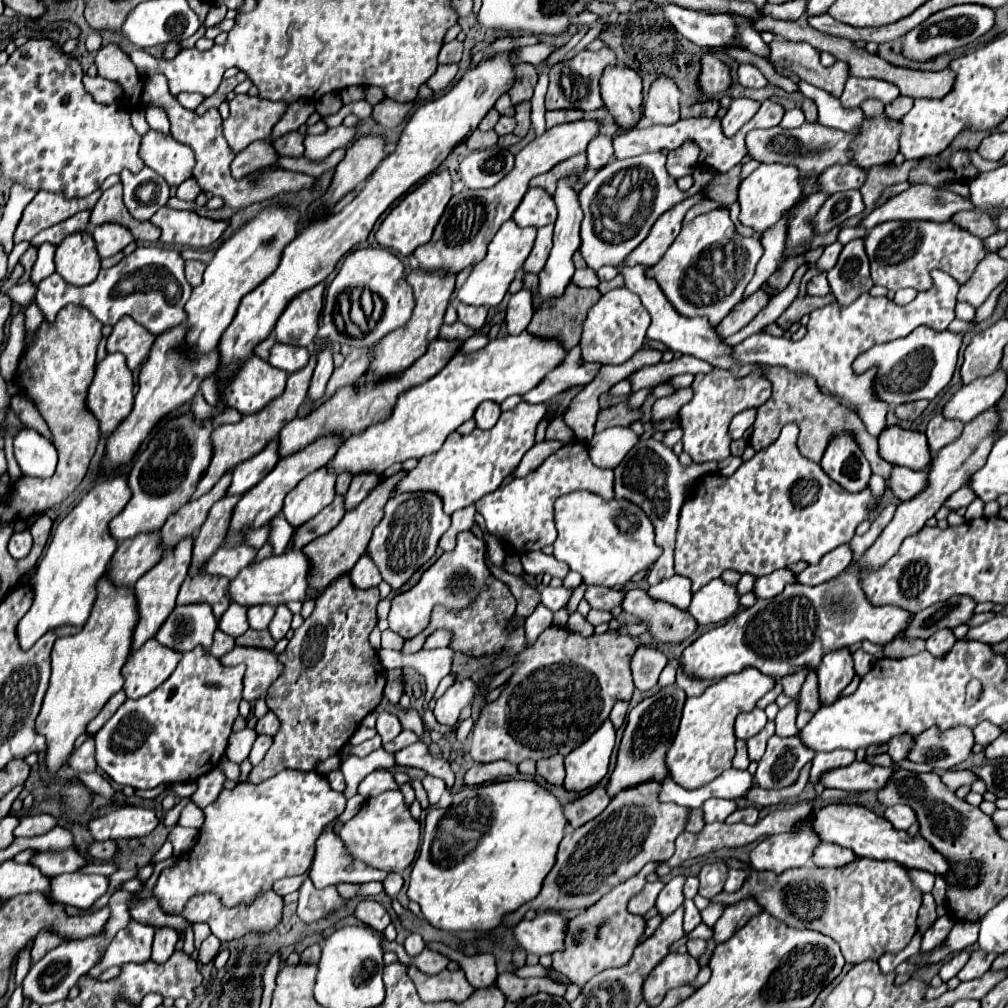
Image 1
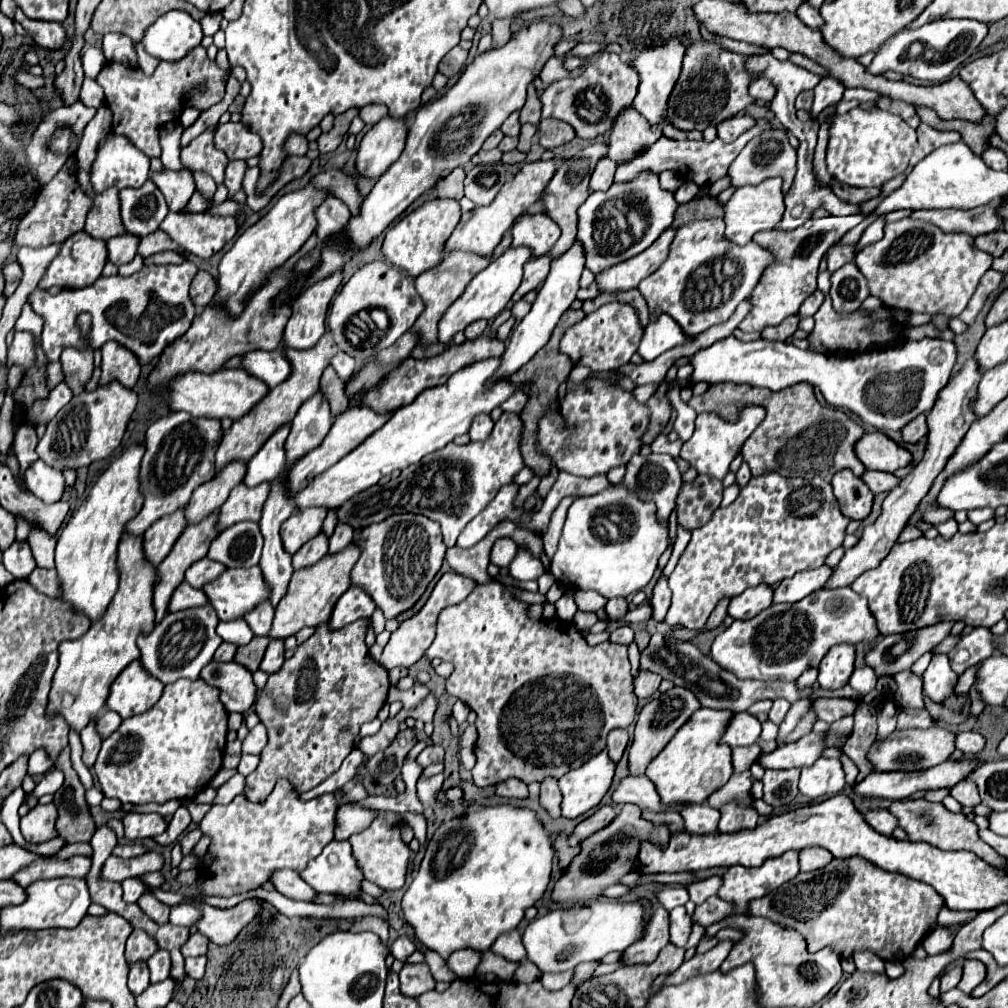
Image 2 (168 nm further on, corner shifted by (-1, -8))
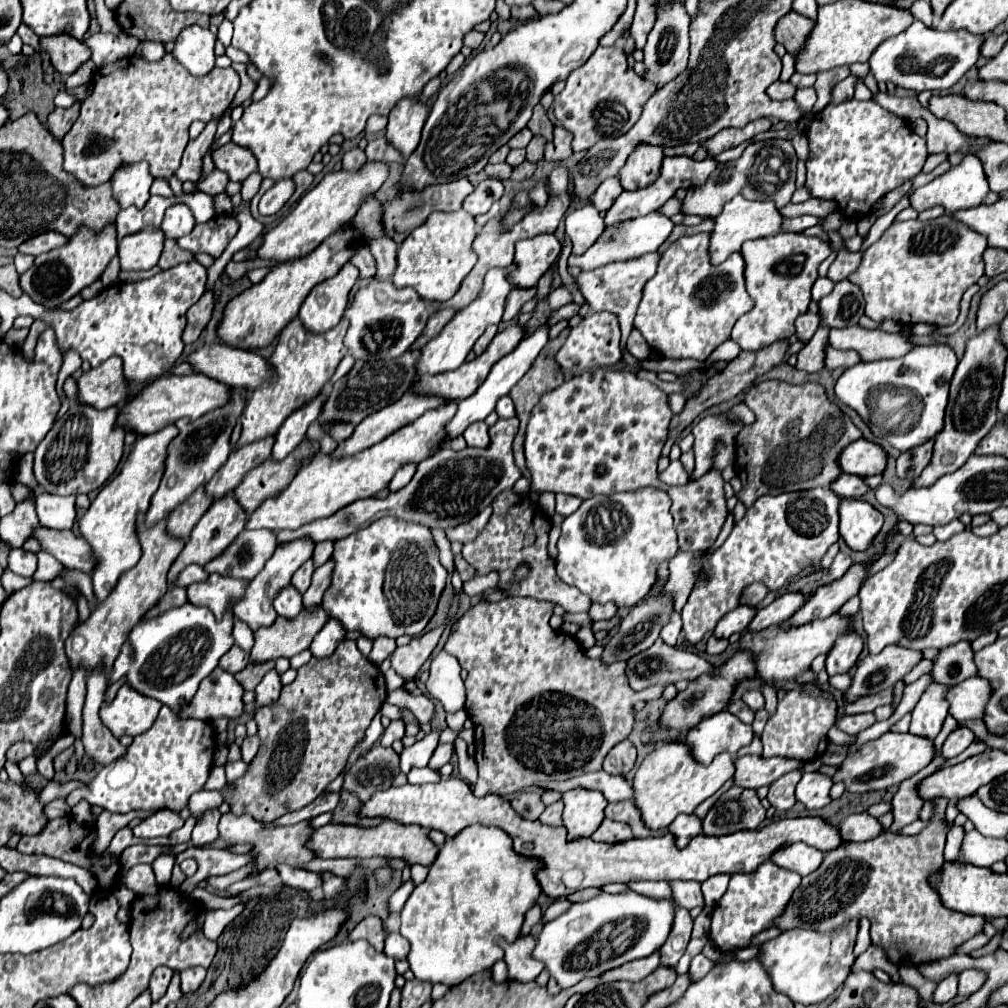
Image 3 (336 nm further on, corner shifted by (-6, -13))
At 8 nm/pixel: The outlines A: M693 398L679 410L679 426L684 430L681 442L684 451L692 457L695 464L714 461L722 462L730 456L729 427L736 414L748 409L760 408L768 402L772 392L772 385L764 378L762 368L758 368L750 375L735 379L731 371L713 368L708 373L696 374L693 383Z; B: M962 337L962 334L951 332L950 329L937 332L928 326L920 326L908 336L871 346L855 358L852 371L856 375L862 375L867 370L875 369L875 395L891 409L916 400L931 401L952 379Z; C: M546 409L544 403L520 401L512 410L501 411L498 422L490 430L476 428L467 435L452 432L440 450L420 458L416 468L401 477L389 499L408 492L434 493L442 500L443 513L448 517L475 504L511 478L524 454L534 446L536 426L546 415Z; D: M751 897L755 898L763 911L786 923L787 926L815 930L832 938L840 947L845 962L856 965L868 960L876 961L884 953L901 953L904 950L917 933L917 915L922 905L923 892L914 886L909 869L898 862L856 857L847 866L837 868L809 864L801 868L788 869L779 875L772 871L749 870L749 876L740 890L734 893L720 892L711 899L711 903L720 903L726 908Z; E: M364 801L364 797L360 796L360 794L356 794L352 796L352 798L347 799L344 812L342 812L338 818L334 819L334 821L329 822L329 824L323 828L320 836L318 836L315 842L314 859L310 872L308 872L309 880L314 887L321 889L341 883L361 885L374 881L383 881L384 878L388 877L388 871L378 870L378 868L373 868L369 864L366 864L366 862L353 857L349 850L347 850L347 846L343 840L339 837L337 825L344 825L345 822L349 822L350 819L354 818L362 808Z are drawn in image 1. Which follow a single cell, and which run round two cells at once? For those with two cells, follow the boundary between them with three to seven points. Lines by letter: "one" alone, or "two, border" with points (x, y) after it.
A: one
B: one
C: one
D: one
E: one

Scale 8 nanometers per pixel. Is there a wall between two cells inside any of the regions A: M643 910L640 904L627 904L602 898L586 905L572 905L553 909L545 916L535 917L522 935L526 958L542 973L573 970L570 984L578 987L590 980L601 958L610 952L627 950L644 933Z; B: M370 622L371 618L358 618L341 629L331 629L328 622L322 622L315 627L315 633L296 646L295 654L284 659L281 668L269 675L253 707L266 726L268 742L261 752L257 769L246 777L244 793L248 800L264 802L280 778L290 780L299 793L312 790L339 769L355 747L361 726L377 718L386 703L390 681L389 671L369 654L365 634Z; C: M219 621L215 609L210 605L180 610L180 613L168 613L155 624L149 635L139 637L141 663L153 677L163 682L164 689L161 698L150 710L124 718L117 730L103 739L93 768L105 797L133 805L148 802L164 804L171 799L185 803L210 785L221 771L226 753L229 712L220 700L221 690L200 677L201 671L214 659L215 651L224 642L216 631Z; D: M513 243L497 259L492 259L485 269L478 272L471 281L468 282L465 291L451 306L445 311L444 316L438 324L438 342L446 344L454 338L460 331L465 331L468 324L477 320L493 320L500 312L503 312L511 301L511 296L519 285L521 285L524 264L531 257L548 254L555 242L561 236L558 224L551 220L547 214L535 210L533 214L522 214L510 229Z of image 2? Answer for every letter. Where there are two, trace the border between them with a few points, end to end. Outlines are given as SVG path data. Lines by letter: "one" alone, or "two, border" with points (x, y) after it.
A: two, border (600, 960), (582, 961), (572, 969)
B: one
C: two, border (200, 677), (195, 679), (178, 678), (164, 685)
D: two, border (511, 245), (526, 245), (532, 252), (532, 256)

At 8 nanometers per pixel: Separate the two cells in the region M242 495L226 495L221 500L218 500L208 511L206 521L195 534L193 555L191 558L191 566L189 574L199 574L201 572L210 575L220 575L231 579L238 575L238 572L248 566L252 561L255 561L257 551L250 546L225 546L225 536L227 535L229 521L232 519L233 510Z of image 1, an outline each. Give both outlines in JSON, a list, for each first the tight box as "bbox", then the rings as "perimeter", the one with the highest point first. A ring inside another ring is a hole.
[{"bbox":[189,495,242,574],"perimeter":[[[226,495],[208,511],[206,521],[195,534],[189,574],[199,574],[219,546],[224,545],[229,521],[242,495]]]},{"bbox":[202,546,257,579],"perimeter":[[[219,546],[212,557],[203,565],[202,572],[210,575],[220,575],[231,579],[238,572],[255,561],[257,551],[250,546]]]}]

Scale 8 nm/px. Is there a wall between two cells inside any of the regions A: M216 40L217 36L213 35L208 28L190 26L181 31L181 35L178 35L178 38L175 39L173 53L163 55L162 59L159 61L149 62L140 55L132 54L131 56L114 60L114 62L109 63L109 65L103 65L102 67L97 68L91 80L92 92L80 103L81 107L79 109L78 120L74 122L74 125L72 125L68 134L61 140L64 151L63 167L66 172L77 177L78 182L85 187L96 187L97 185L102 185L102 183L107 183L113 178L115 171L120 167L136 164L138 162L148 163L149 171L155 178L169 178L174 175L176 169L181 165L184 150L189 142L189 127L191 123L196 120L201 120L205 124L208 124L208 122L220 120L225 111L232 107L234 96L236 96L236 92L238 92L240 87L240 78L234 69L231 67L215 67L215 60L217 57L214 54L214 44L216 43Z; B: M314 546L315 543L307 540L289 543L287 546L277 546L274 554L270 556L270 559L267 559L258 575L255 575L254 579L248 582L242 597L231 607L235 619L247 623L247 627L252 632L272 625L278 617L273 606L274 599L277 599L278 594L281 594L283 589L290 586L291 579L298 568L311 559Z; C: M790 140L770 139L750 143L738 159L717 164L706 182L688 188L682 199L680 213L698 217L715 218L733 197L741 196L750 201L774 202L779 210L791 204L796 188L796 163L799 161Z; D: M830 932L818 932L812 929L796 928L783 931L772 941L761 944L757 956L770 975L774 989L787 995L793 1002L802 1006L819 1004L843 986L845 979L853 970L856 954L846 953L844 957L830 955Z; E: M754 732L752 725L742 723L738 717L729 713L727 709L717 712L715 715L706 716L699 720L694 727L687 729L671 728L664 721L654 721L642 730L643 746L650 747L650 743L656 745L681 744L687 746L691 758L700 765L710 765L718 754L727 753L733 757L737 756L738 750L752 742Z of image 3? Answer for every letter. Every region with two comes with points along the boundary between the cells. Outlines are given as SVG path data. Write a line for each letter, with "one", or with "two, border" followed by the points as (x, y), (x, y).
A: two, border (170, 54), (195, 76), (207, 74), (215, 68)
B: one
C: one
D: one
E: one

